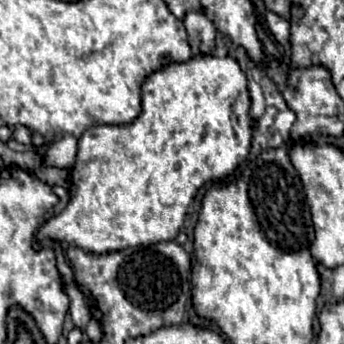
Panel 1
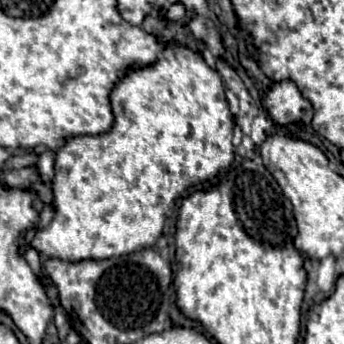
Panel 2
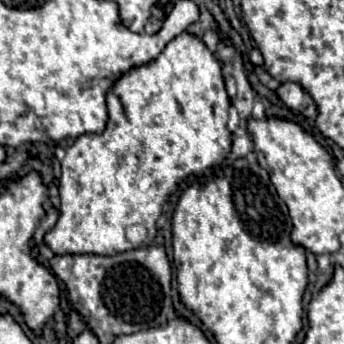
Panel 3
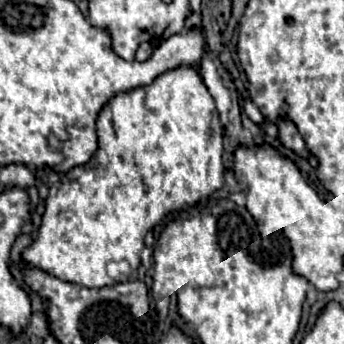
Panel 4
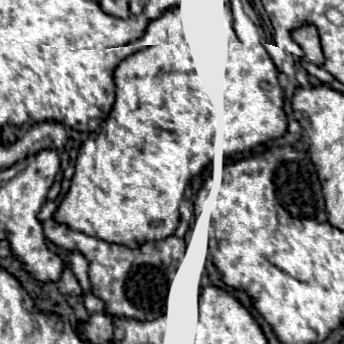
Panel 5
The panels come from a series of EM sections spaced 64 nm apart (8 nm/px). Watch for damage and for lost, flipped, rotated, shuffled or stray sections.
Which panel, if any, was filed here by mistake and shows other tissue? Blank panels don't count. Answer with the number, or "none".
none

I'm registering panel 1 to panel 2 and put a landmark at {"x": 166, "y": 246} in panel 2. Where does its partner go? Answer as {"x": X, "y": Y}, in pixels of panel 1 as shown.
{"x": 186, "y": 236}

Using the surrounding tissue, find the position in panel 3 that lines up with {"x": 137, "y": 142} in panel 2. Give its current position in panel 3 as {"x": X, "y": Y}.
{"x": 129, "y": 143}

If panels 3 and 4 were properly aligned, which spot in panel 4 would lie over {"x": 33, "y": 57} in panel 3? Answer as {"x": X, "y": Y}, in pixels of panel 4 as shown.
{"x": 28, "y": 85}

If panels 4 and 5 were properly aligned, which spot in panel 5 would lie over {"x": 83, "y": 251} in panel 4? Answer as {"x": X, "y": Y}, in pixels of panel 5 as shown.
{"x": 118, "y": 211}

